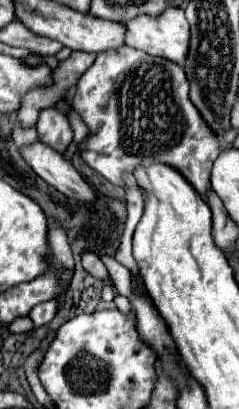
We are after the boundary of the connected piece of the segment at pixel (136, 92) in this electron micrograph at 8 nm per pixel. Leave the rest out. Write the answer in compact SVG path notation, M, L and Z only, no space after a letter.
M129 46L121 48L119 52L103 52L79 78L71 102L89 128L87 142L79 142L77 146L79 154L103 178L127 188L123 180L125 172L135 172L139 166L151 166L151 162L163 162L183 172L197 194L207 200L209 170L221 150L219 138L209 130L193 102L189 102L189 84L179 64L173 64L165 58L155 58L143 50L135 50Z

